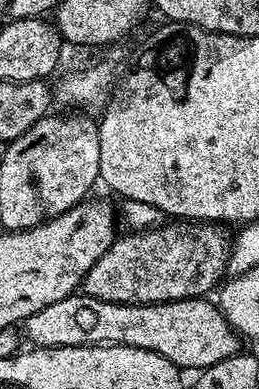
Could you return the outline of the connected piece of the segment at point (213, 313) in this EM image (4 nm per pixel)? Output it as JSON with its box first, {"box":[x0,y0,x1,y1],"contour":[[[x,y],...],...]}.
{"box":[25,292,240,372],"contour":[[[82,292],[71,294],[41,312],[33,312],[25,323],[28,343],[44,346],[132,346],[165,356],[184,371],[202,372],[229,356],[240,353],[240,335],[236,334],[218,305],[206,297],[186,298],[144,306],[126,306],[97,300]]]}

